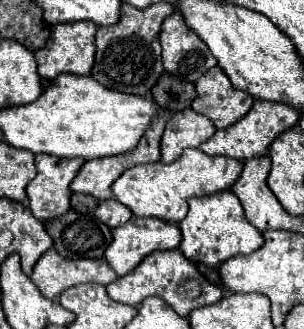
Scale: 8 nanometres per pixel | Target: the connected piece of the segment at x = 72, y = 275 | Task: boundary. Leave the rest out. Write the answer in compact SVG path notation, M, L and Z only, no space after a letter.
M49 248L35 264L31 280L35 286L47 296L57 300L59 294L71 286L83 282L97 282L97 284L111 284L117 280L117 274L107 264L105 258L63 258L57 254L55 248Z

